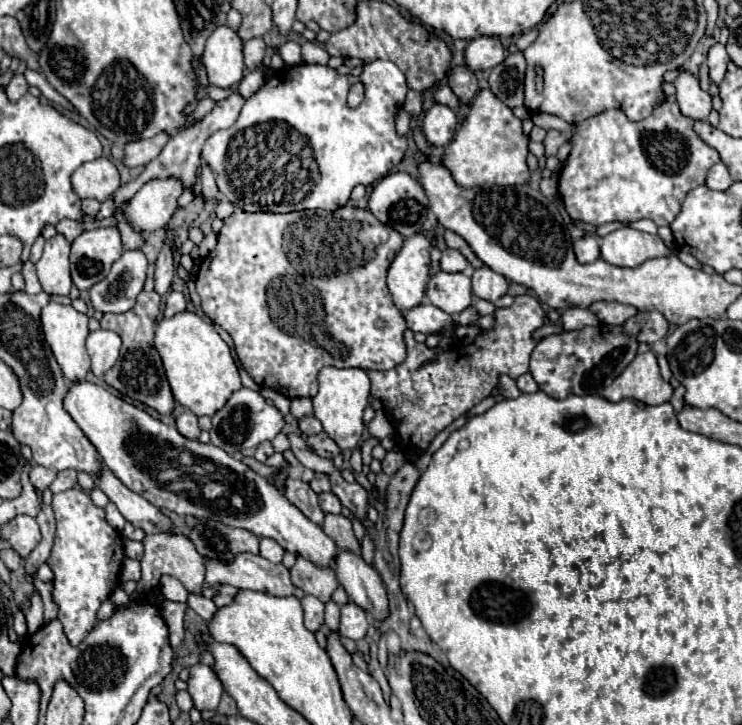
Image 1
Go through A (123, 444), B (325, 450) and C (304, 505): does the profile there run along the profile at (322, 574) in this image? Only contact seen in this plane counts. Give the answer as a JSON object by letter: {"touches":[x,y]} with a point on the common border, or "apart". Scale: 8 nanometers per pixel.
{"A":{"touches":[314,562]},"B":"apart","C":"apart"}

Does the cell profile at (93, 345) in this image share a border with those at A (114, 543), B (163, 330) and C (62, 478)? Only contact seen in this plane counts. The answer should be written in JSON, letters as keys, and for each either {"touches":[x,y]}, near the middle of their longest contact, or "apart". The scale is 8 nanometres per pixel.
{"A":"apart","B":"apart","C":"apart"}

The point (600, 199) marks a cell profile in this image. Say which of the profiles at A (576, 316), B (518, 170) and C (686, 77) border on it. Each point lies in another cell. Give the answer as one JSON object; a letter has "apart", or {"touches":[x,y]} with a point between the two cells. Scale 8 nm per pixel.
{"A":"apart","B":"apart","C":{"touches":[682,112]}}

